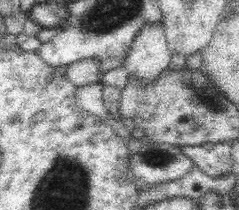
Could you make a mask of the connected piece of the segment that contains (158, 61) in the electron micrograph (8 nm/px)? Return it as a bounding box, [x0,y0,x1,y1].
[124,22,171,84]

